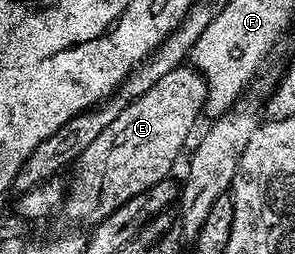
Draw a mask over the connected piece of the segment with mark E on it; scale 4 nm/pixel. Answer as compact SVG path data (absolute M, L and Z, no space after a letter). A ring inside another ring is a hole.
M185 66L185 68L172 68L169 72L162 73L161 76L137 98L137 100L133 100L133 98L129 99L125 108L118 114L118 118L115 118L110 126L102 130L102 134L98 135L98 138L96 138L94 142L91 142L90 146L82 150L80 156L75 161L74 169L76 168L76 177L74 177L73 180L71 178L70 183L67 185L67 196L64 199L62 215L64 214L65 218L72 224L88 224L87 226L95 226L100 220L106 219L116 208L122 206L126 202L130 202L130 198L134 198L138 194L149 191L158 182L169 179L170 173L168 173L168 171L175 166L176 159L179 158L180 151L183 150L184 143L187 142L188 135L191 134L192 127L196 124L196 119L201 119L207 97L208 83L204 80L204 75L191 66Z

